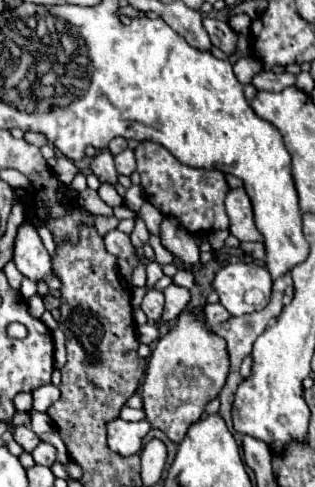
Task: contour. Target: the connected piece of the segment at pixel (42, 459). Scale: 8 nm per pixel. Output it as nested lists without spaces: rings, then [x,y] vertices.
[[[40,442],[34,452],[32,452],[32,458],[36,464],[40,466],[52,466],[56,462],[56,448],[48,442]]]

